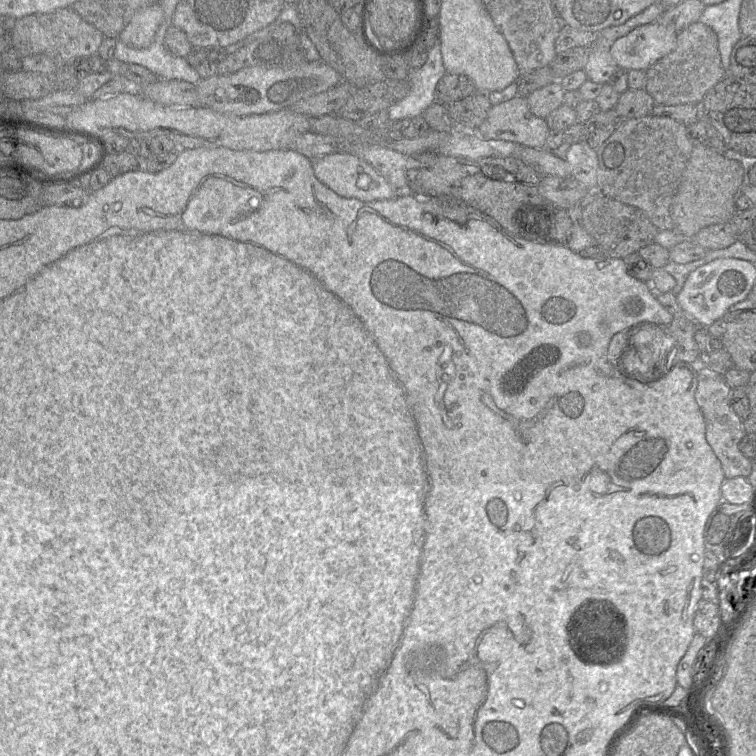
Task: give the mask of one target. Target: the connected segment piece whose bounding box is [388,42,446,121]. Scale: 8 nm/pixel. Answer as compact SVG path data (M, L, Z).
M440 42L435 44L428 55L425 64L413 70L408 80L411 85L410 93L397 104L388 109L390 121L422 115L423 112L436 102L436 87L446 74L443 65Z

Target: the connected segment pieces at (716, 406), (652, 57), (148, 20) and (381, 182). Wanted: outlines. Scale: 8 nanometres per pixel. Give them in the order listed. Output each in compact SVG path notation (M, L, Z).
M708 366L699 368L694 396L705 420L706 440L721 463L725 479L748 477L753 466L753 461L745 457L739 449L739 442L746 432L743 427L743 420L729 404L731 391L732 389L726 384L723 375L718 374Z
M659 21L636 27L610 44L615 64L625 70L648 70L676 47L678 33Z
M160 3L145 7L133 16L118 38L124 44L136 49L149 47L164 20L164 11Z
M335 152L311 160L317 179L341 197L361 201L378 201L399 196L399 192L376 169L354 154Z

